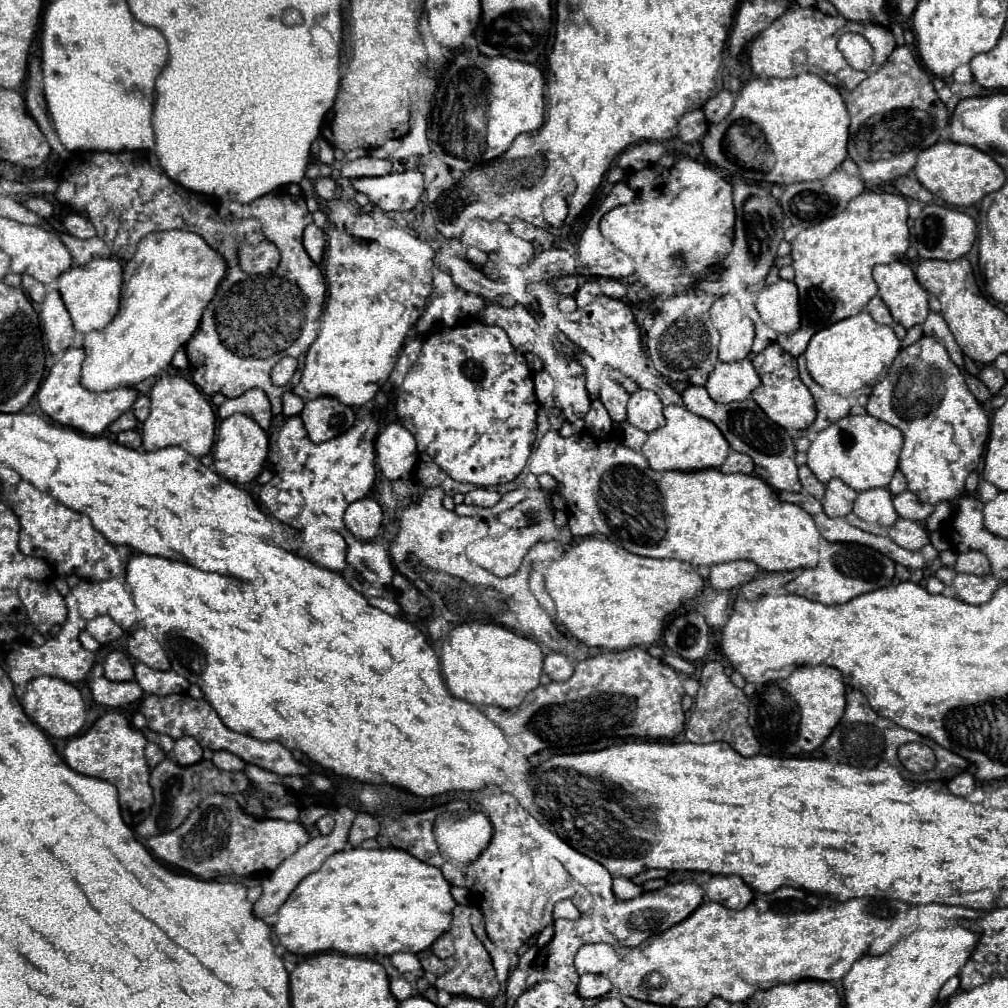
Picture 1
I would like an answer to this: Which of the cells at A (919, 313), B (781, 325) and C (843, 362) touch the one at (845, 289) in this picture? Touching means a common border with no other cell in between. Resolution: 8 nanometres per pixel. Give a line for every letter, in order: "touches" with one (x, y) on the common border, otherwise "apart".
A: touches (872, 271)
B: touches (798, 310)
C: touches (828, 326)

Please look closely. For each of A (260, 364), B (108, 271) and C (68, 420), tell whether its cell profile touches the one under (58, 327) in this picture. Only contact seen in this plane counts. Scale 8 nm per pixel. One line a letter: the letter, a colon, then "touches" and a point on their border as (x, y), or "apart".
A: apart
B: touches (64, 306)
C: touches (63, 350)

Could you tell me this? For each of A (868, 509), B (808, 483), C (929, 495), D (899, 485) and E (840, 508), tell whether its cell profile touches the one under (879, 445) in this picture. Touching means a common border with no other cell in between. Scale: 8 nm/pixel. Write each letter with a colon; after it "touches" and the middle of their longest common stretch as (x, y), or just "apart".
A: touches (872, 487)
B: touches (814, 474)
C: touches (896, 428)
D: touches (892, 476)
E: touches (843, 482)

